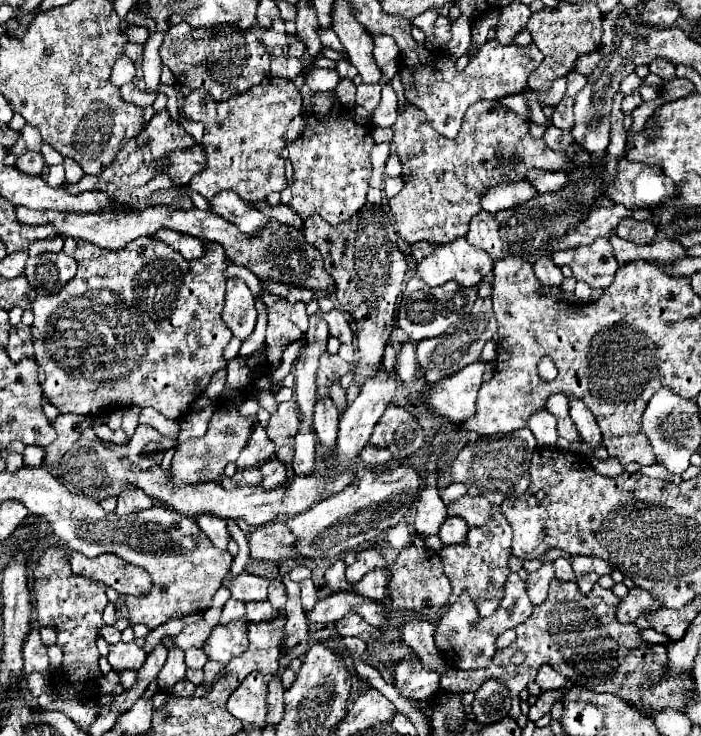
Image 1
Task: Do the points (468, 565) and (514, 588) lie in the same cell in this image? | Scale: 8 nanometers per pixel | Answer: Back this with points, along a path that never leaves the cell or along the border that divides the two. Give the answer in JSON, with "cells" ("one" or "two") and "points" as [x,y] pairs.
{"cells":"two","points":[[496,610],[496,608],[499,606],[499,603],[501,602],[501,599],[503,598],[506,580],[508,579],[508,576],[512,573]]}

